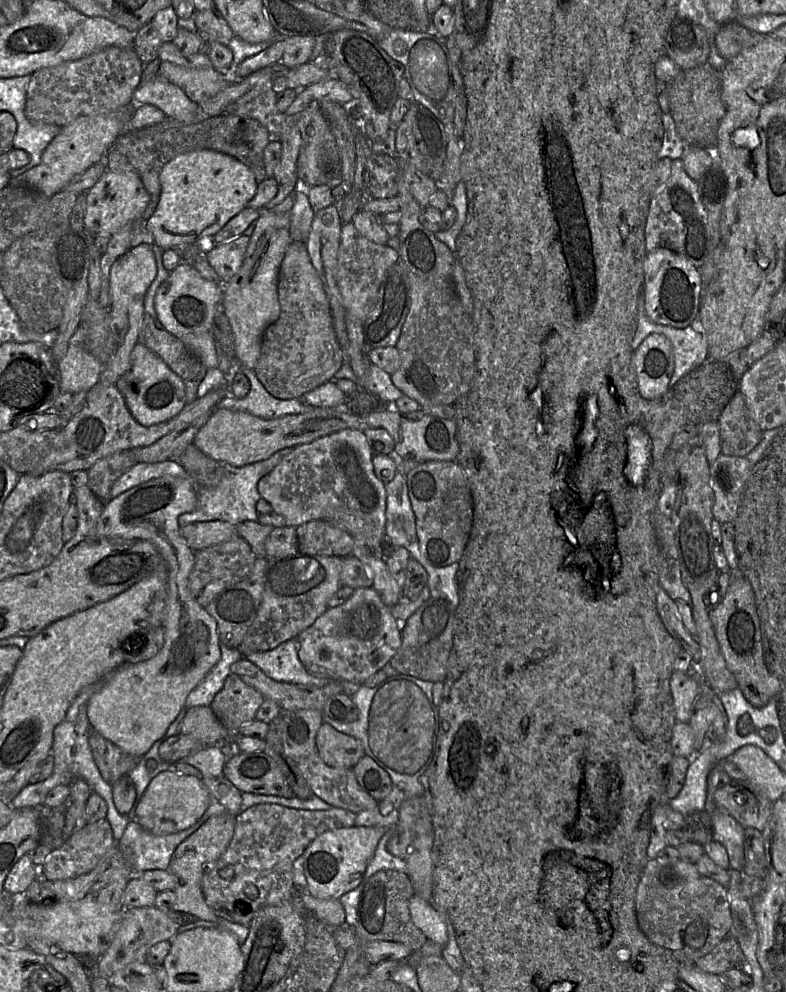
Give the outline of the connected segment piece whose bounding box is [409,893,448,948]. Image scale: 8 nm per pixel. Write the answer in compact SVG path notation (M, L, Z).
M415 893L409 901L409 910L414 925L428 940L444 948L448 942L447 926L434 905Z

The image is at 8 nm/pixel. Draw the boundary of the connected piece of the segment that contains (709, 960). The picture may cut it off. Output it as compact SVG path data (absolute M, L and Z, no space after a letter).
M729 934L710 953L694 961L702 971L721 975L744 963L744 954L735 936Z

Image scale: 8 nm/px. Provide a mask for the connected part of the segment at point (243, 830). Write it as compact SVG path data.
M258 804L236 816L234 835L222 856L204 869L201 887L207 905L219 917L249 926L264 906L292 900L293 863L319 835L355 826L356 814L342 808L297 810Z

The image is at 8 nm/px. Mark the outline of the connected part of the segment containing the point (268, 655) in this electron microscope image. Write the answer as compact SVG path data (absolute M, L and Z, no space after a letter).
M295 639L287 640L268 651L250 653L244 658L261 669L267 677L279 682L312 686L325 686L332 682L340 682L343 693L349 696L356 693L361 685L310 674L299 660Z

